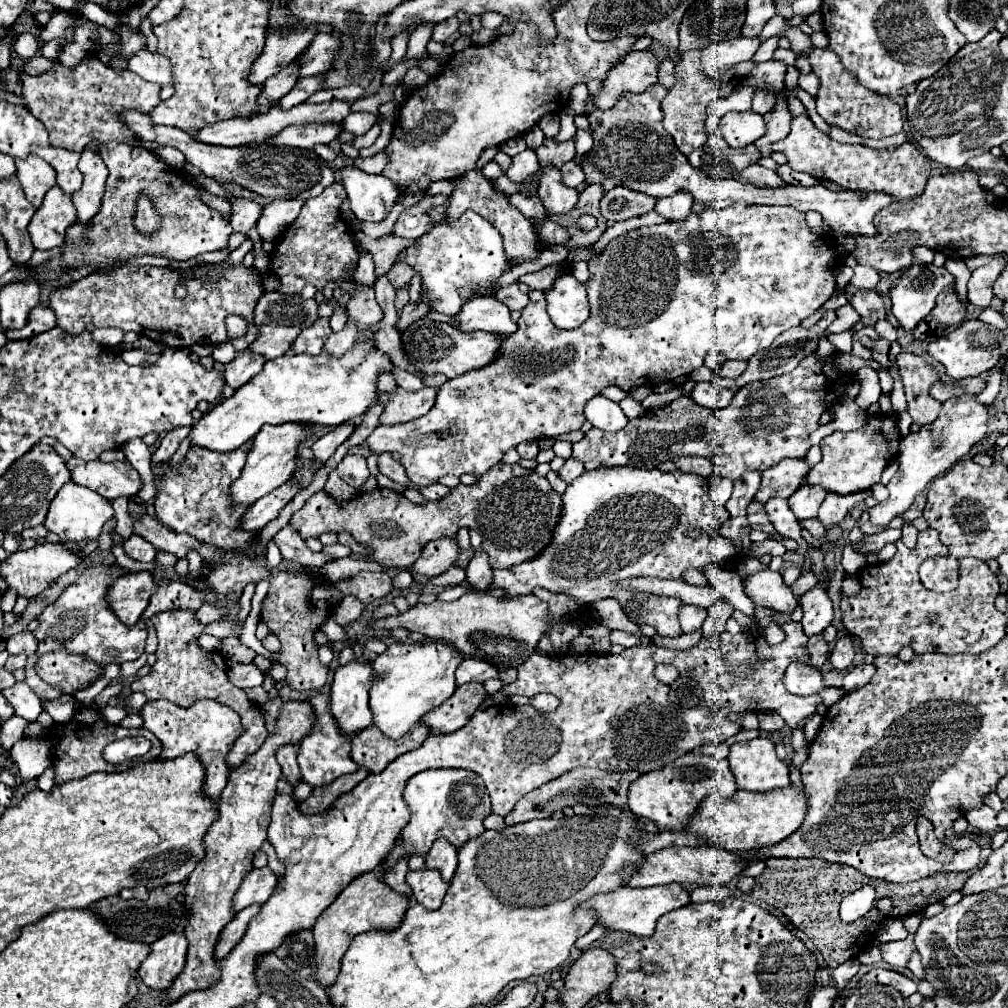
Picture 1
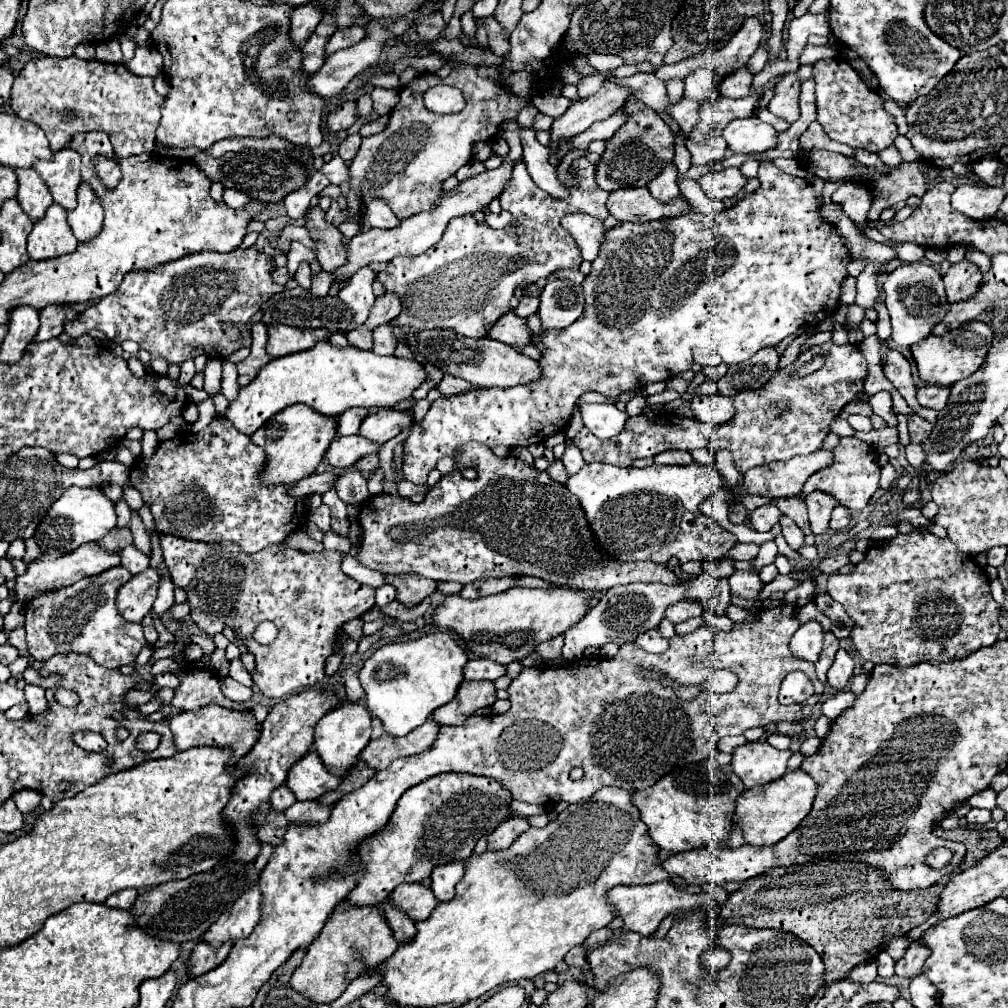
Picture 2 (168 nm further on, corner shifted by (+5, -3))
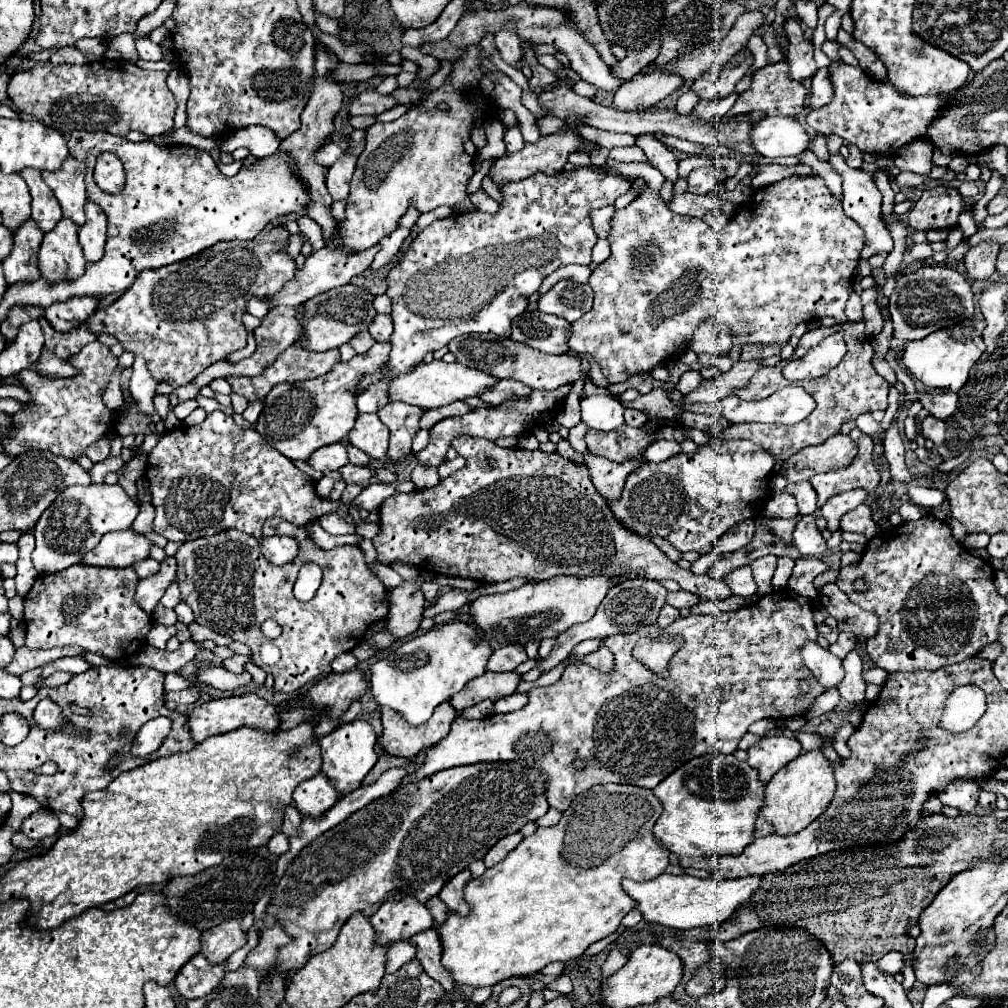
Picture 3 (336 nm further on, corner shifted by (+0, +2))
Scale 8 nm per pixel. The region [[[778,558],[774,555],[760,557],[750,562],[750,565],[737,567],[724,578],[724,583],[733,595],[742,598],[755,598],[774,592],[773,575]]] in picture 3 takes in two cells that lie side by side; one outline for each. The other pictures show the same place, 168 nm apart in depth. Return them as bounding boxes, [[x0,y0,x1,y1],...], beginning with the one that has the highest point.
[[749,555,778,597],[724,566,758,598]]

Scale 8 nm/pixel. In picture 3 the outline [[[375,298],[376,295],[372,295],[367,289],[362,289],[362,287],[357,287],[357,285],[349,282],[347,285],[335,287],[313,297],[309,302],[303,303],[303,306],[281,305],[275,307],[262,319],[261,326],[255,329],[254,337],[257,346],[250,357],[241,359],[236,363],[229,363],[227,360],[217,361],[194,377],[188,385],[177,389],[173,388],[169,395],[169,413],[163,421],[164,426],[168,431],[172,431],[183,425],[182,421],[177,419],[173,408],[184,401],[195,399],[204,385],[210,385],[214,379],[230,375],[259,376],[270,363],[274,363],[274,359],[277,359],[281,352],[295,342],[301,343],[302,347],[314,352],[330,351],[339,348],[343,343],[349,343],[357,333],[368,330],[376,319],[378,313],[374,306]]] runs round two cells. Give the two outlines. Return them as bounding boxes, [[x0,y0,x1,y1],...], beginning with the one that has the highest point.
[[298,282,378,352],[163,306,305,431]]

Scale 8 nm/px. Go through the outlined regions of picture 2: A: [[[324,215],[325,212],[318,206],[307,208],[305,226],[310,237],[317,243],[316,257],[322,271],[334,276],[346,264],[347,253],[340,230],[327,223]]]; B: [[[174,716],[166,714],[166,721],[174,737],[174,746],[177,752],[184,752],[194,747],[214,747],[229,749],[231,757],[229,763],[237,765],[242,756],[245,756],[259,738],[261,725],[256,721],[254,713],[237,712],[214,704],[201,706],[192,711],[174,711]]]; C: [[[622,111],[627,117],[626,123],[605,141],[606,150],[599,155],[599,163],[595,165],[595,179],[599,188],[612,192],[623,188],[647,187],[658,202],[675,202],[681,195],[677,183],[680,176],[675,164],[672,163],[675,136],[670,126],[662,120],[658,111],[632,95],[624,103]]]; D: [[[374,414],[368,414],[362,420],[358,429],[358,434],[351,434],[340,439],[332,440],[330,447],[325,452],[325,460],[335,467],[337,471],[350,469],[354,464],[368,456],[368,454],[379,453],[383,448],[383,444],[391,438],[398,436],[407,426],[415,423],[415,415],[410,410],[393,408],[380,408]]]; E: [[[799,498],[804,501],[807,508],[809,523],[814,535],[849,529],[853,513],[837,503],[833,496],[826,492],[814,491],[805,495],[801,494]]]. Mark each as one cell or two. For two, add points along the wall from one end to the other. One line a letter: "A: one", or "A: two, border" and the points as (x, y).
A: one
B: one
C: two, border (671, 163), (658, 175), (647, 187)
D: two, border (358, 434), (360, 433), (382, 444)
E: two, border (837, 503), (830, 512), (828, 520), (829, 530)

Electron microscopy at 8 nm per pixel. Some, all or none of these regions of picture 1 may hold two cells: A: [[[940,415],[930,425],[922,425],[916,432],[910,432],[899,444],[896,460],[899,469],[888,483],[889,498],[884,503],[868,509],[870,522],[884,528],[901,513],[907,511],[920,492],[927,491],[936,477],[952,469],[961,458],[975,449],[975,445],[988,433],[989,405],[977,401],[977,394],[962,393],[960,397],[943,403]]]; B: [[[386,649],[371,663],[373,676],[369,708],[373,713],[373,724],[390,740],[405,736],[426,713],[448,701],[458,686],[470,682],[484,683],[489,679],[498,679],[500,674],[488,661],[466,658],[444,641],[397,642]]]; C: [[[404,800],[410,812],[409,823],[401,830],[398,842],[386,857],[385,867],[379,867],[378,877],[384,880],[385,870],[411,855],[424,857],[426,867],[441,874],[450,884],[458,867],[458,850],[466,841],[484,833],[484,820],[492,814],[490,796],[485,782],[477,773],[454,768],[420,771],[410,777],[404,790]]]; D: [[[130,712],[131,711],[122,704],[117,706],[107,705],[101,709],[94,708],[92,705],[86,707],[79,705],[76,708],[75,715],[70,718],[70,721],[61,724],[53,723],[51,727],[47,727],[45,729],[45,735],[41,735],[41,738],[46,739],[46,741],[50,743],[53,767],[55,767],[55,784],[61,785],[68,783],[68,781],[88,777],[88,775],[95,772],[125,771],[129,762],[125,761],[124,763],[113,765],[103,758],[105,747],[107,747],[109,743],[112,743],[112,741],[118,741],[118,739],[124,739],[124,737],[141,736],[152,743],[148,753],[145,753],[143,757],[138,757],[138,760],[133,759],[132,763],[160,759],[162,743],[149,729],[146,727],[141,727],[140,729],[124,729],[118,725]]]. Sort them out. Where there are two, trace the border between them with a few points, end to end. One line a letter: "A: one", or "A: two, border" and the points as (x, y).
A: one
B: two, border (465, 657), (456, 666), (454, 672), (457, 686)
C: two, border (458, 849), (443, 837), (437, 838), (424, 857)
D: two, border (98, 708), (98, 712), (108, 722), (117, 725)

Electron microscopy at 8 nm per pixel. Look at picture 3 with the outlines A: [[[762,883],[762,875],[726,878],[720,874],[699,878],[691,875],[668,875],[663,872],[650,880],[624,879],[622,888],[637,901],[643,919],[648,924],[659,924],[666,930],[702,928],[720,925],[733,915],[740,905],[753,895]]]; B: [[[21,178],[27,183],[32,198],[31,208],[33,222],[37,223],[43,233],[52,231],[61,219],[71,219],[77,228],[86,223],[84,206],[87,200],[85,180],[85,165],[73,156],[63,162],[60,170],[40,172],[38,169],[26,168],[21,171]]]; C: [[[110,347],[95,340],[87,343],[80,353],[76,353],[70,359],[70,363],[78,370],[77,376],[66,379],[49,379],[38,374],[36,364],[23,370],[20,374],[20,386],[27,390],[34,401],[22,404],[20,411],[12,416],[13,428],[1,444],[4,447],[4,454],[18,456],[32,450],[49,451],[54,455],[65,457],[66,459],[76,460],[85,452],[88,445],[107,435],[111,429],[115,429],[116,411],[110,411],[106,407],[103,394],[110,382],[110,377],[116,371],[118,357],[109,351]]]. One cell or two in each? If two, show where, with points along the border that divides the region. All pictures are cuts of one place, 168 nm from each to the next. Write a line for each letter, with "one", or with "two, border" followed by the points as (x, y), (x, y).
A: one
B: two, border (42, 172), (41, 178), (58, 202), (63, 217)
C: one

